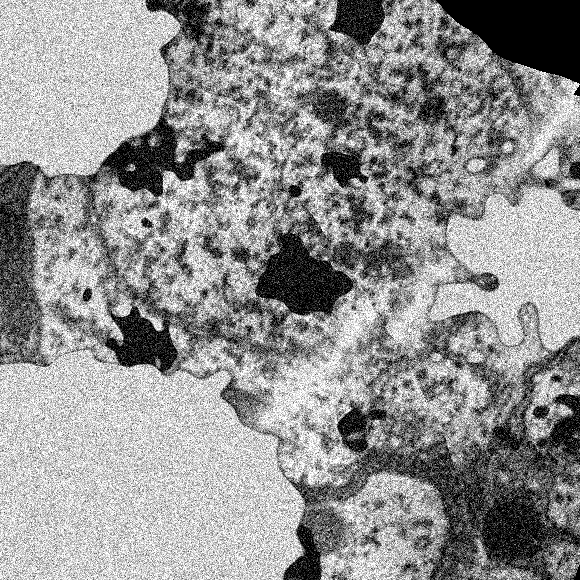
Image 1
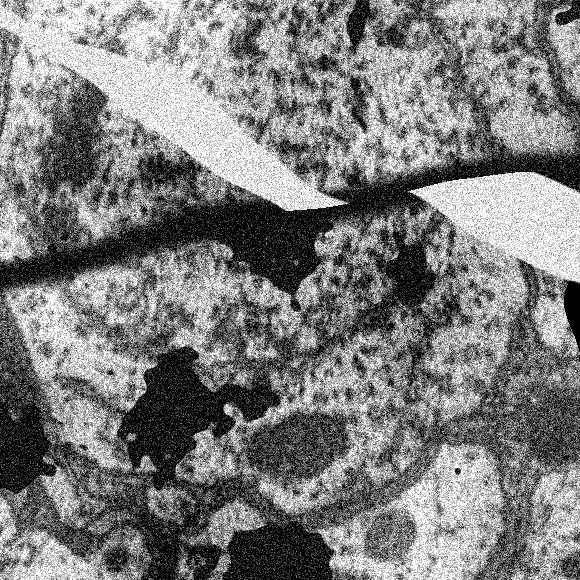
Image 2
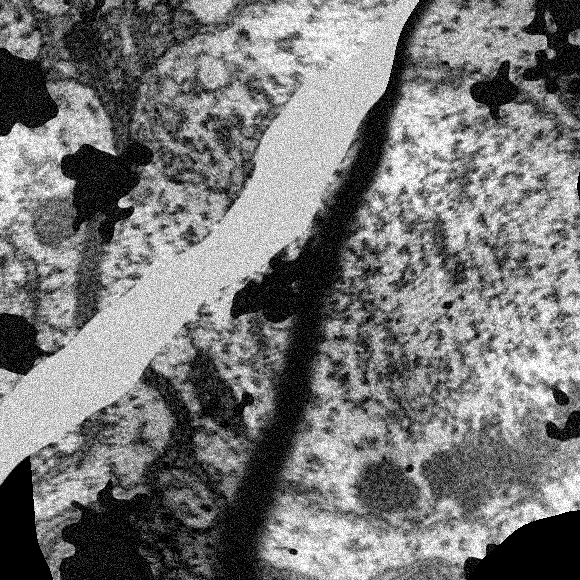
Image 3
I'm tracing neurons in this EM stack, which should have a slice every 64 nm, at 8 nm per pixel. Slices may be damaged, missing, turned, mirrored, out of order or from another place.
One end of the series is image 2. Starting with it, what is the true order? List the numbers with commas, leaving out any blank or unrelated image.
2, 1, 3

